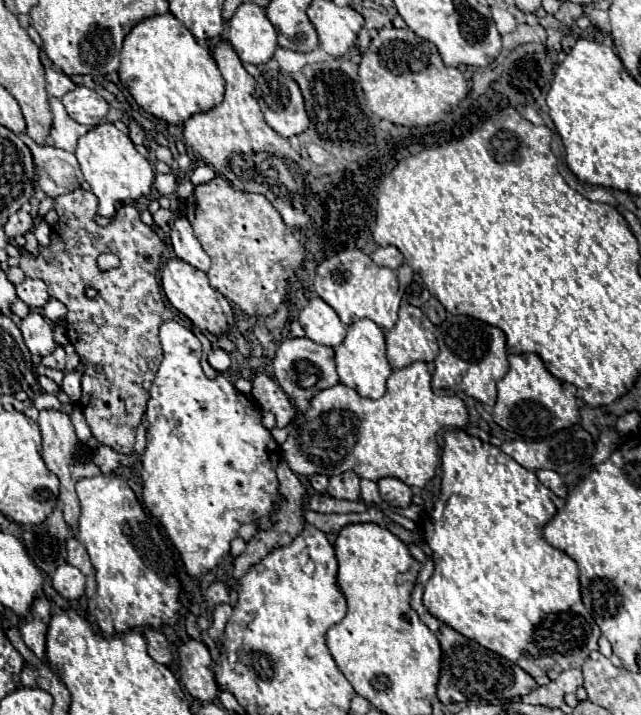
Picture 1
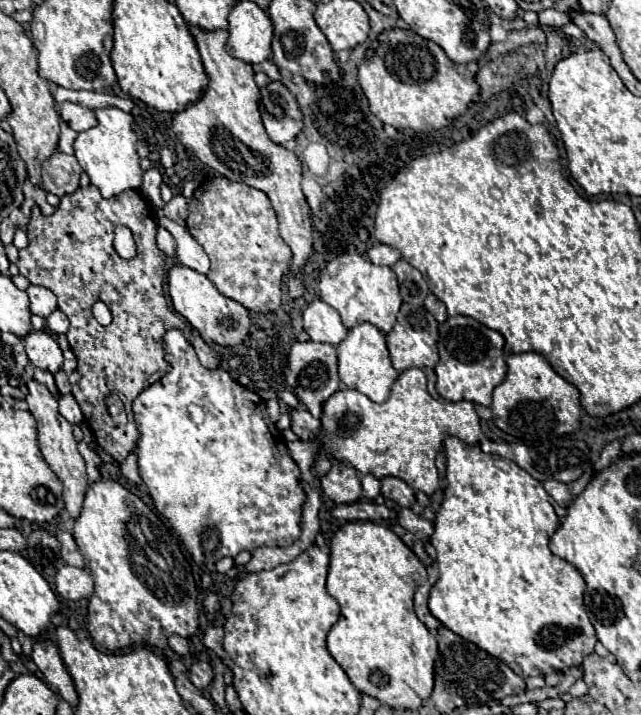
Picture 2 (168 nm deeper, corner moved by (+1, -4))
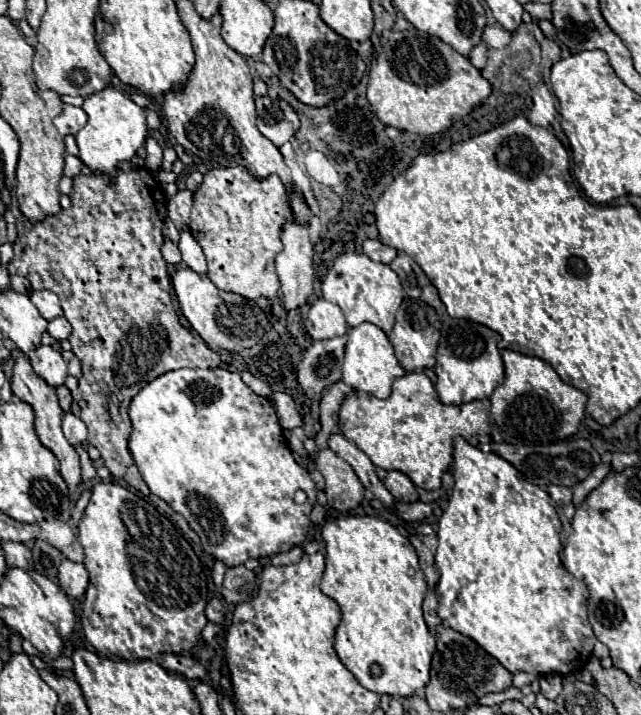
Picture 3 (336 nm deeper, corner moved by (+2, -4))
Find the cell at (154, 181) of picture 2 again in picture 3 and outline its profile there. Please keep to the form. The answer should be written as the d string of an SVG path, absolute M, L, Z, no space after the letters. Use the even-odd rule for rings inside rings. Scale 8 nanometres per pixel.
M154 137L146 139L146 151L148 151L146 167L152 169L152 171L158 171L160 163L162 163L162 147L160 147L160 143Z

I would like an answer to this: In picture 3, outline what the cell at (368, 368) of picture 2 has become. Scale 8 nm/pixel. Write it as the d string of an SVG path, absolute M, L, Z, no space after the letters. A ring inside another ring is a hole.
M362 323L348 331L348 345L342 369L342 381L356 391L366 391L378 399L388 399L392 393L392 383L402 377L406 371L398 363L394 349L384 335L384 331L372 323Z

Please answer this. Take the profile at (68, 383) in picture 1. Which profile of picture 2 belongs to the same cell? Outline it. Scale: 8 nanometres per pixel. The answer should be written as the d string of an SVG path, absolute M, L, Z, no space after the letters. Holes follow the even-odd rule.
M73 393L59 397L59 413L61 413L69 423L81 423L81 421L83 421L83 413L81 413L79 403L77 403L77 399L73 397Z

